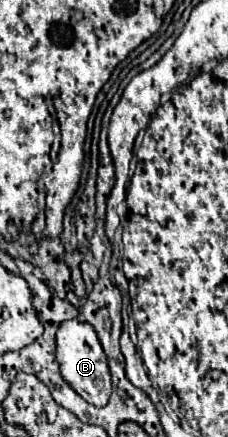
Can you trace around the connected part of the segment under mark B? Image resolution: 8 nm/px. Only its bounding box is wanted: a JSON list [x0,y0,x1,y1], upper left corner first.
[56,320,112,406]

